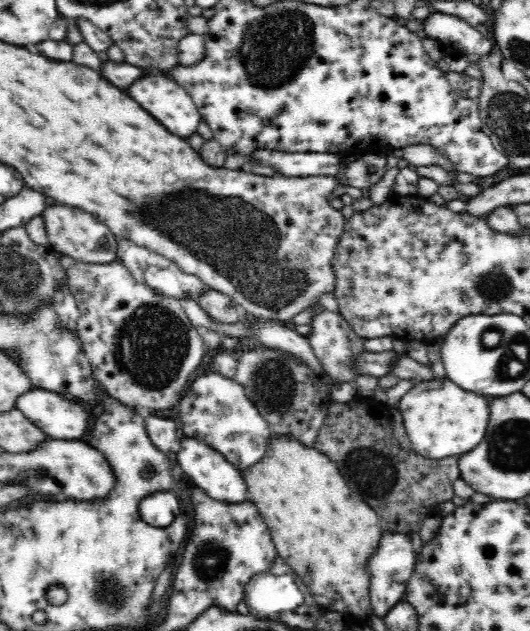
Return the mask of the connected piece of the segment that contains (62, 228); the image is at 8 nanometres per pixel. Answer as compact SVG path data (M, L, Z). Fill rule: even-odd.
M55 204L55 206L47 206L41 212L41 220L47 228L49 246L57 254L65 254L65 256L71 256L73 260L87 262L87 264L109 264L109 262L117 260L115 258L117 236L109 230L109 226L99 222L89 212L83 212L79 208L67 208L65 204Z

